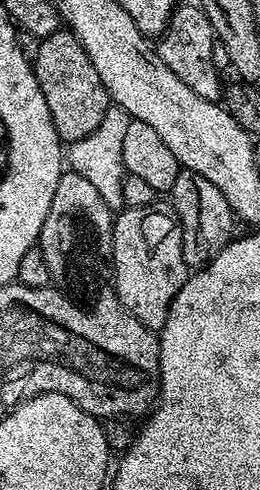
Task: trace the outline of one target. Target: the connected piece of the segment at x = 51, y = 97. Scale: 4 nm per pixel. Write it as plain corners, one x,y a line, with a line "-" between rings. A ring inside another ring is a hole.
61,29
40,40
34,70
46,97
46,105
50,105
50,117
61,141
69,145
98,129
102,117
106,117
110,100
98,77
98,69
94,69
76,35

